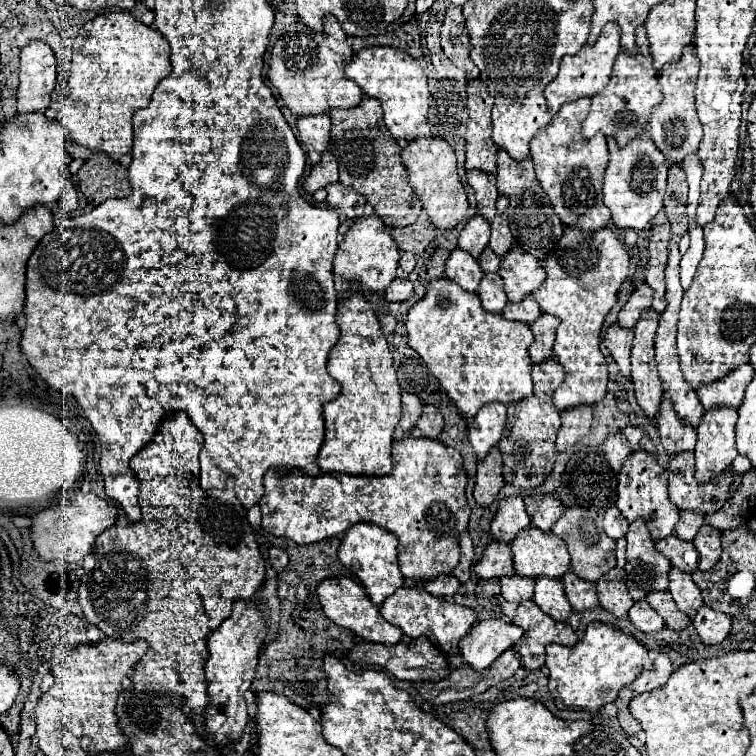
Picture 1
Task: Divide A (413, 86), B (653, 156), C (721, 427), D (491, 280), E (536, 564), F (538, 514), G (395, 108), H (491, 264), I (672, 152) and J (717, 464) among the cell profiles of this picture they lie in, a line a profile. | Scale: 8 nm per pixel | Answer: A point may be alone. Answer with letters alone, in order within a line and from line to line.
A G
B
C J
D
E
F
H
I

